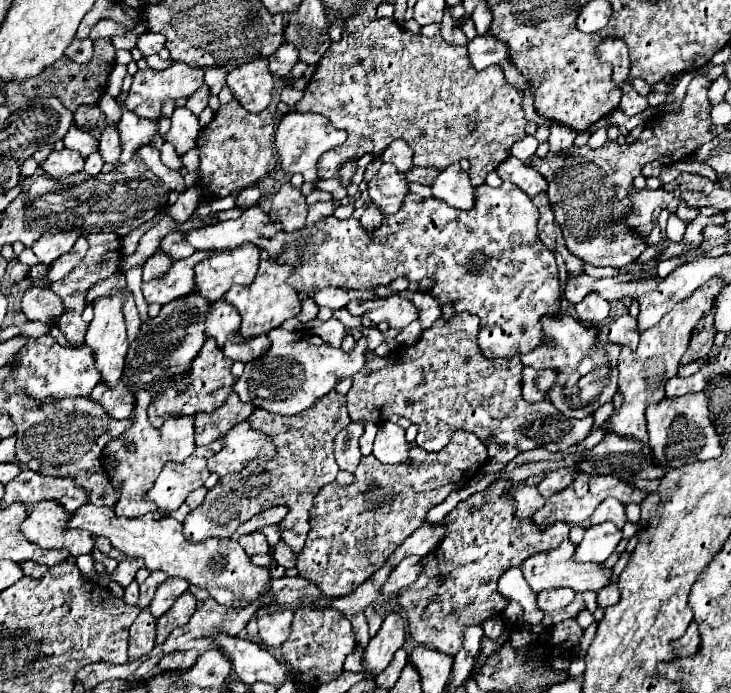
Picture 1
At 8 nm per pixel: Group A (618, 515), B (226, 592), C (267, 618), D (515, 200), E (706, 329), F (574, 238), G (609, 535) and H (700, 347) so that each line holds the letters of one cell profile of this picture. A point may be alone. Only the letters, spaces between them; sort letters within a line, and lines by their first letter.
A
B
C
D
E H
F
G

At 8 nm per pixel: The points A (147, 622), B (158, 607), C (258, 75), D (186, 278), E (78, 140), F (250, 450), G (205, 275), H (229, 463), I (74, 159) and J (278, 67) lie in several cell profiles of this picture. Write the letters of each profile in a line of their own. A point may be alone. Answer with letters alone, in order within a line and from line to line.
A
B
C
D
E
F H
G
I
J

